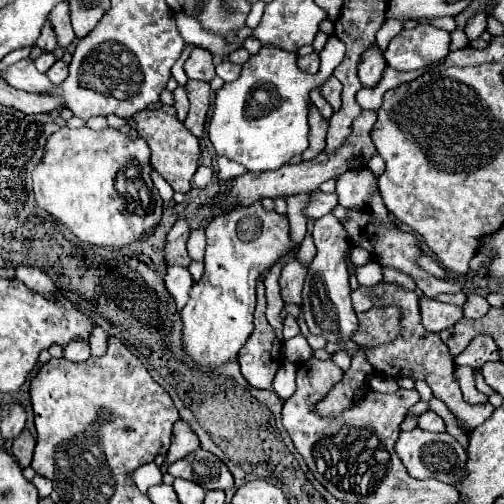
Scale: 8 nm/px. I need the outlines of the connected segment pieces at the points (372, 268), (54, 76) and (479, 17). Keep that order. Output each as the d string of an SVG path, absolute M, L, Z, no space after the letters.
M368 262L366 266L360 266L356 268L356 274L358 274L358 280L360 280L360 286L376 286L382 282L382 268L378 262Z
M58 60L58 62L46 72L46 76L48 76L54 84L60 84L60 82L68 76L68 66L66 66L62 60Z
M476 14L466 24L466 36L468 36L468 40L478 40L484 34L484 30L486 30L486 16L484 14Z

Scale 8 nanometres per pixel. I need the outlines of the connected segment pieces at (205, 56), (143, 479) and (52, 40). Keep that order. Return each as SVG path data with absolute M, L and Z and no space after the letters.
M196 48L190 54L190 58L186 60L186 64L184 64L184 70L186 70L188 78L192 78L192 80L204 80L204 82L212 82L212 78L216 76L214 68L216 68L214 56L206 48Z
M144 464L140 470L132 474L134 484L140 488L140 492L148 492L148 488L162 484L162 474L156 472L156 464Z
M46 22L44 28L42 28L42 34L40 34L40 40L36 42L38 48L46 50L46 52L52 52L54 48L58 48L58 42L56 42L56 32L52 30L52 24Z

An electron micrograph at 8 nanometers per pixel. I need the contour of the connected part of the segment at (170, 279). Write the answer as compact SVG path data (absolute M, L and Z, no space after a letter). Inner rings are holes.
M168 266L166 276L164 276L164 286L170 292L174 304L178 310L184 308L184 304L188 302L188 292L192 288L194 280L190 276L190 272L182 266Z

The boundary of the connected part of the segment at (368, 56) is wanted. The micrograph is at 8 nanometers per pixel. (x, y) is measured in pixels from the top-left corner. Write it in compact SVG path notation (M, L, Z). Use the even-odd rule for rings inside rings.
M372 44L360 58L358 64L358 78L362 86L376 86L386 70L386 60L376 44Z

